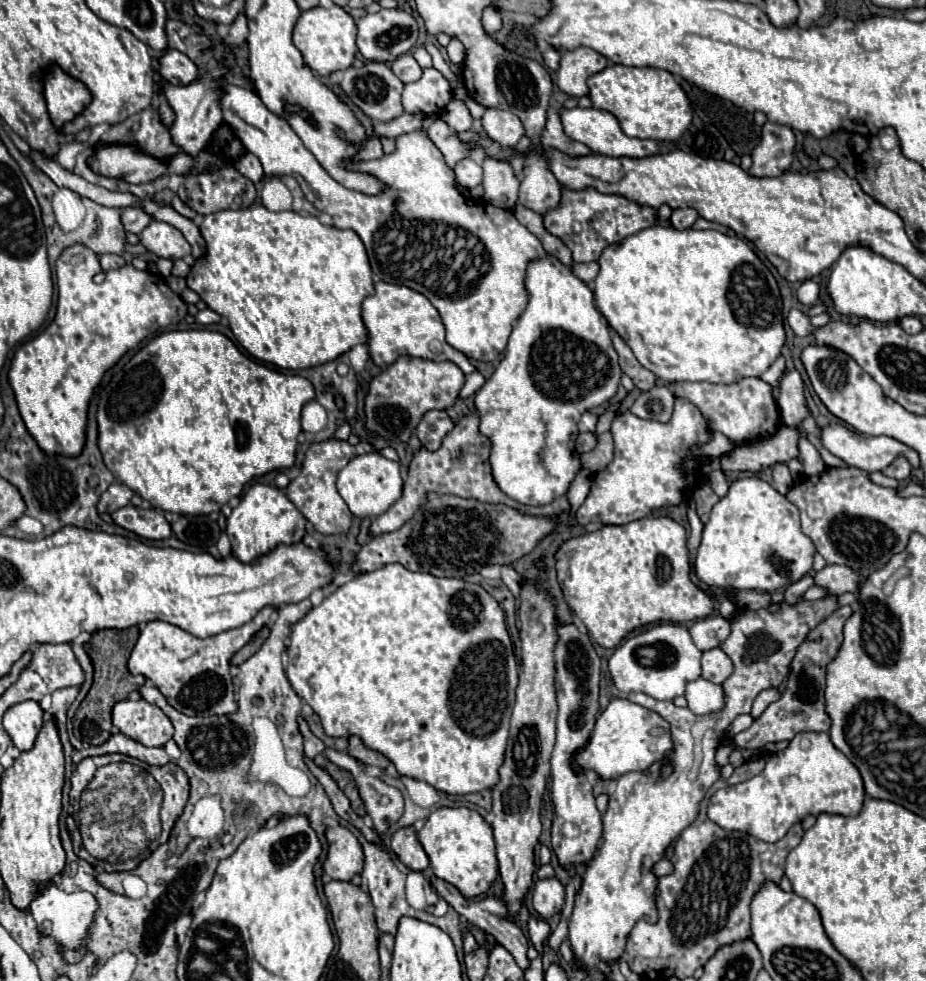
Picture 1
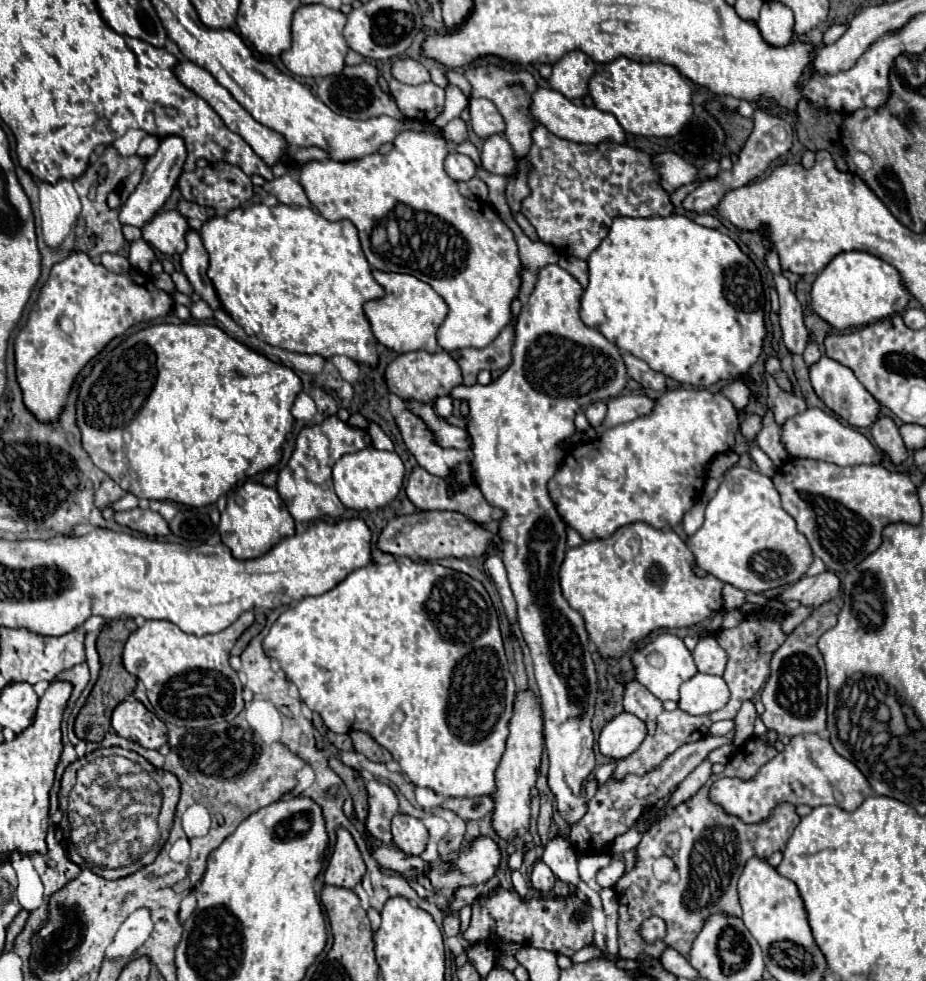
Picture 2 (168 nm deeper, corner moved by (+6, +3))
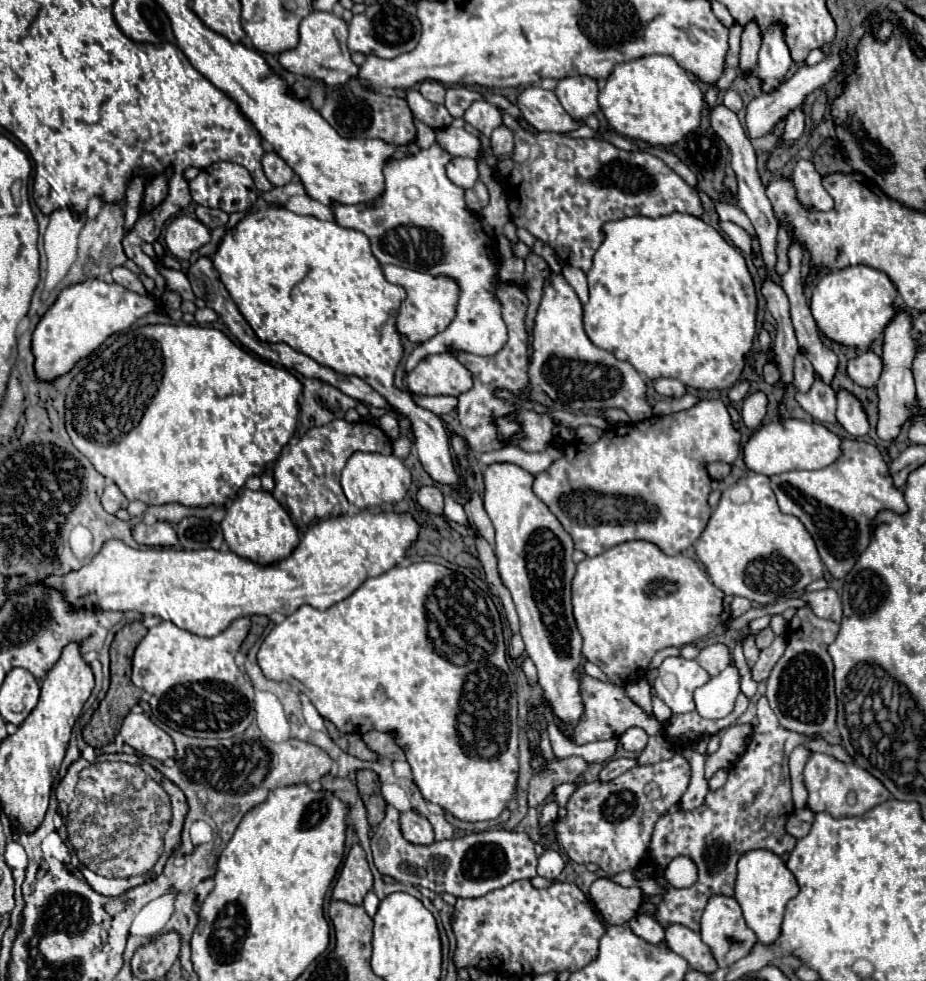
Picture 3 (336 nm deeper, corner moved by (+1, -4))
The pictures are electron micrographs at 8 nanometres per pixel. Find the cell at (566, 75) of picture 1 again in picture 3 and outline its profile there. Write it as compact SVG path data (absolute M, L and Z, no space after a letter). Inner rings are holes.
M567 76L559 80L555 94L561 106L579 122L583 122L589 114L595 114L599 110L599 86L597 80L589 76Z

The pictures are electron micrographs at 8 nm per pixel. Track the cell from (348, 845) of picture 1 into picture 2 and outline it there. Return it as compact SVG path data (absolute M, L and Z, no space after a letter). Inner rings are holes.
M346 829L336 831L336 847L330 857L330 863L324 873L324 881L328 885L354 889L366 873L366 865L362 861L360 851L356 849L356 841Z

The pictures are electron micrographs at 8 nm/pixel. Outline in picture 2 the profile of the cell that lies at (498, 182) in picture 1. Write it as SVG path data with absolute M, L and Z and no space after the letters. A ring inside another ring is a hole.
M490 135L482 147L482 167L494 175L510 177L516 171L516 159L512 145L502 135Z

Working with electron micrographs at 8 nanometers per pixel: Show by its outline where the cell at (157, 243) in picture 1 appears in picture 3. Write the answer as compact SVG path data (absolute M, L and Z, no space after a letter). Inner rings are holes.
M177 216L165 228L165 244L179 260L189 260L193 252L211 240L209 230L195 218Z

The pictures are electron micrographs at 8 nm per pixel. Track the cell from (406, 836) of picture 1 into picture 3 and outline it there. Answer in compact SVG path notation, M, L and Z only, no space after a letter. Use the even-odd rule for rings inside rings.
M411 810L401 814L401 834L411 844L433 844L433 828L425 816Z

